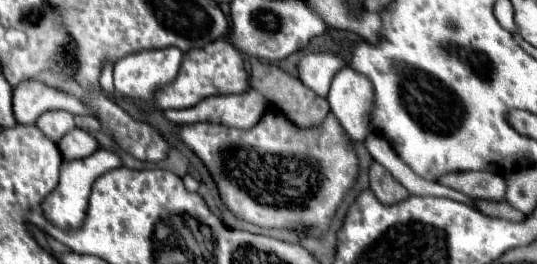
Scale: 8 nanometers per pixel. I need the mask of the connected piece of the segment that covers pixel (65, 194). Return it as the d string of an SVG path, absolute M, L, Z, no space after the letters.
M96 150L94 154L90 154L88 158L82 160L64 160L60 166L60 184L56 186L54 194L50 194L44 202L42 202L42 210L44 216L58 228L62 230L76 230L80 228L85 221L88 209L88 199L91 194L91 186L96 178L100 178L102 174L106 174L108 170L114 170L122 166L120 156L116 152L110 150Z

